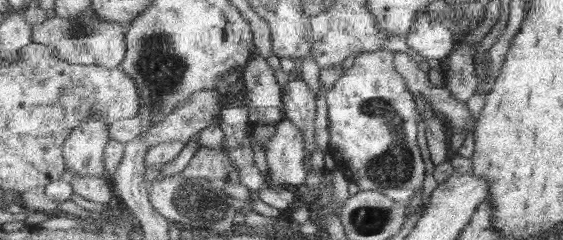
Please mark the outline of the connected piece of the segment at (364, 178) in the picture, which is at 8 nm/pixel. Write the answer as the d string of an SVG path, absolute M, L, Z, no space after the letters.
M379 50L357 55L353 66L345 71L330 90L323 93L328 106L329 149L327 152L336 162L335 166L348 181L356 183L360 190L375 190L397 202L409 204L423 188L425 166L419 148L419 113L415 96L410 93L404 75L396 70L395 51Z

